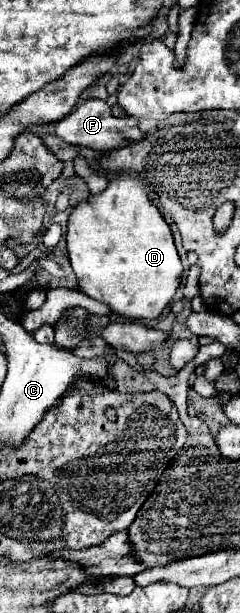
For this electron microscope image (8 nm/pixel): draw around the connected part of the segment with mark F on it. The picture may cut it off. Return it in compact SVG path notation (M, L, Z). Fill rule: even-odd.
M87 98L87 100L83 100L81 104L77 104L73 108L71 114L67 114L65 118L53 122L53 128L55 128L55 134L59 138L63 138L67 144L79 144L79 146L85 146L85 148L101 150L101 152L113 150L113 148L125 146L127 142L143 138L143 132L137 128L137 122L133 118L129 118L129 120L115 118L111 114L107 102L99 100L99 98Z

